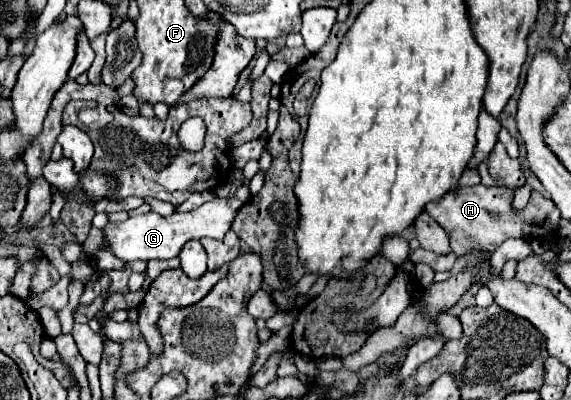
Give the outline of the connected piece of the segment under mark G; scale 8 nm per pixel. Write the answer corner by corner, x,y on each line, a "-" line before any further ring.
214,195
210,201
206,201
204,205
200,205
194,211
188,211
188,213
174,211
172,215
162,217
162,215
150,211
146,215
130,217
128,221
118,223
118,225
108,223
104,227
104,235
108,239
108,249
126,263
150,261
150,259
172,259
172,257
180,255
184,243
188,243
190,239
204,239
204,237
224,239
224,235
232,229
232,221
236,219
242,205
244,203
234,195
230,195
230,197

